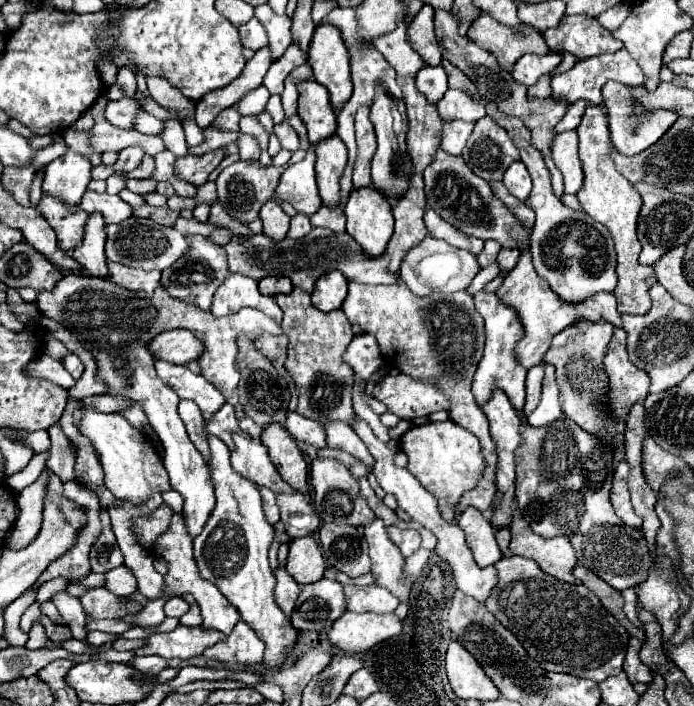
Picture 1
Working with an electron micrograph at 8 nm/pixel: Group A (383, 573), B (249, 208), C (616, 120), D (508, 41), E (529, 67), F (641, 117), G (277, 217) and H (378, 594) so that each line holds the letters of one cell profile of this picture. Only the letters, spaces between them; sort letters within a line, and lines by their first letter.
A
B
C F
D
E
G
H

